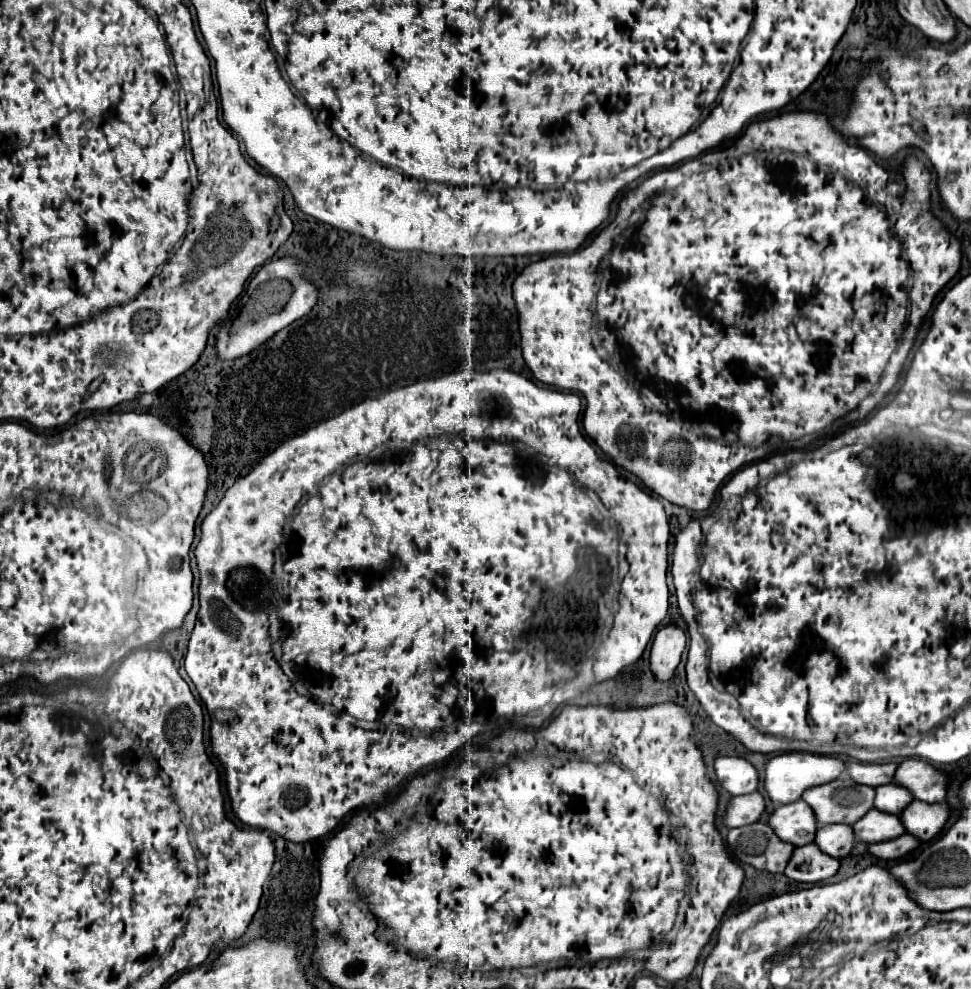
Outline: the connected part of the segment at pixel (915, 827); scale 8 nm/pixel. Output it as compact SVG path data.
M912 801L902 813L900 821L906 829L906 833L914 835L918 841L932 841L944 827L948 819L948 805L944 803L920 803Z

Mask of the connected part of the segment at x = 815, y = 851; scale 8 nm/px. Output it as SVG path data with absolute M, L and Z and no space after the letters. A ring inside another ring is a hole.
M814 843L796 847L784 875L800 883L816 883L832 877L840 867L840 861L822 853Z

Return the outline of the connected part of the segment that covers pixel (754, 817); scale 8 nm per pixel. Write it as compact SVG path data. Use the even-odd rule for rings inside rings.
M758 791L748 795L738 795L726 803L724 823L728 829L744 827L744 825L756 823L762 813L764 813L764 799Z

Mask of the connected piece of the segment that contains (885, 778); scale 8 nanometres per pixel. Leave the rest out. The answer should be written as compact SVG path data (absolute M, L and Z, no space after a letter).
M848 761L846 769L850 773L850 777L856 783L868 785L868 787L880 787L892 781L894 773L896 773L896 763L858 763L858 761Z

